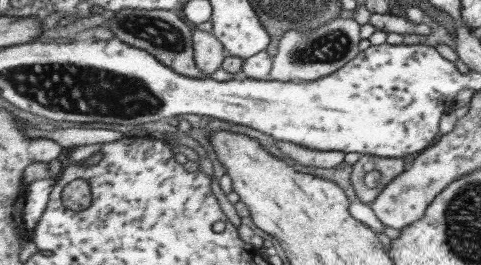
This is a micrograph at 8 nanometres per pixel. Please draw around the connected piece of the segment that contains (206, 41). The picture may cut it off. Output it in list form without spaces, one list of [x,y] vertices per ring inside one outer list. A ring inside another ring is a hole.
[[[195,28],[192,31],[192,57],[202,74],[209,76],[222,65],[225,50],[213,34]]]

